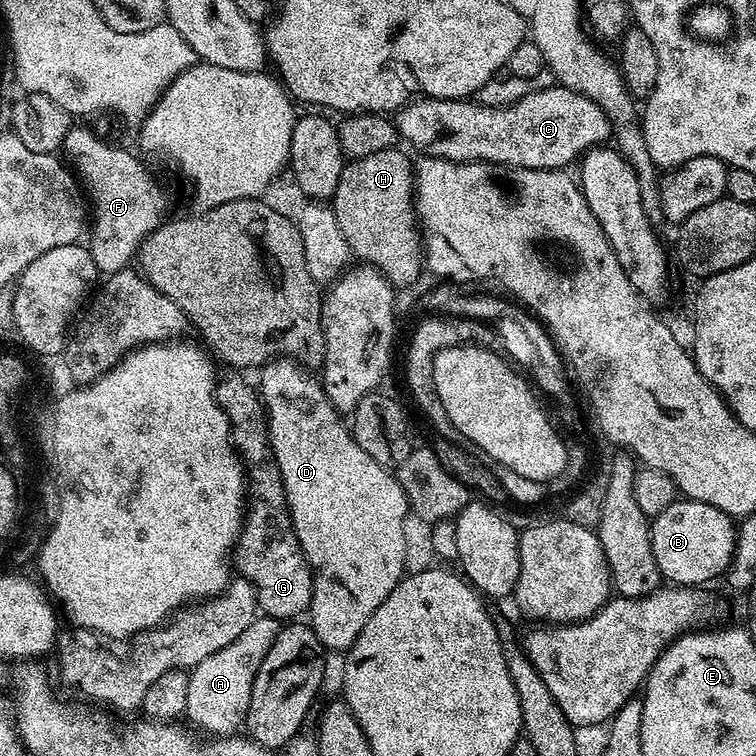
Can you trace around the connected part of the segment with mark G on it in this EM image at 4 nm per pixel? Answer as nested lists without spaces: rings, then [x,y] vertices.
[[[232,375],[236,376],[228,376],[225,380],[223,377],[217,383],[216,403],[224,407],[224,413],[232,423],[232,447],[236,449],[241,461],[248,466],[256,464],[246,472],[248,497],[244,527],[240,529],[234,549],[234,568],[240,571],[237,573],[243,579],[256,587],[257,609],[265,616],[288,622],[303,617],[309,611],[313,572],[295,536],[279,470],[272,462],[260,464],[270,456],[268,428],[260,393],[240,377],[243,375]]]

